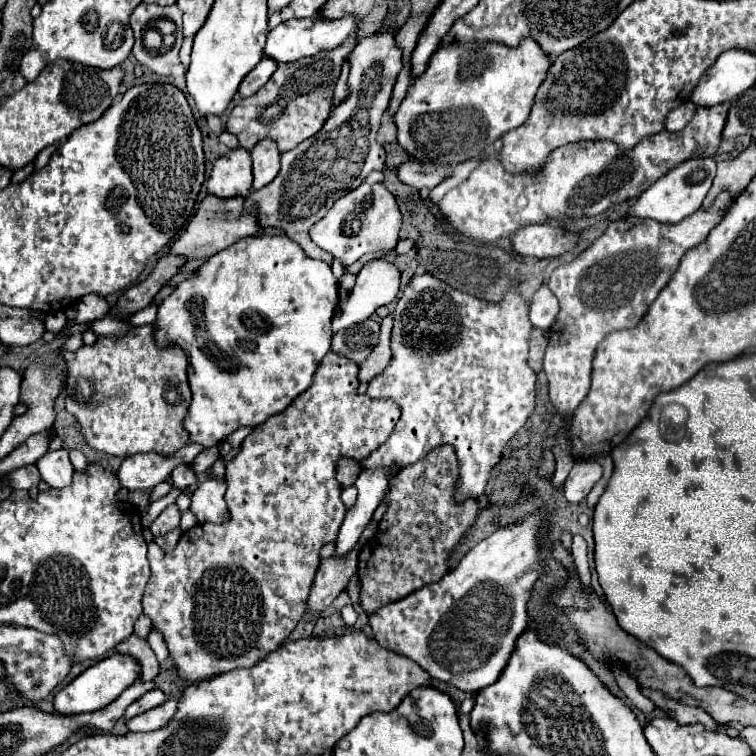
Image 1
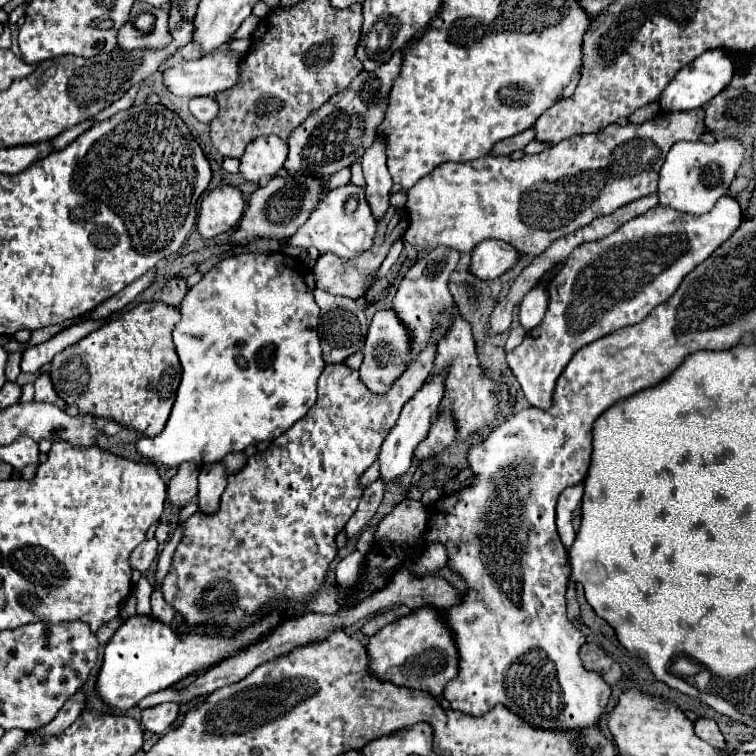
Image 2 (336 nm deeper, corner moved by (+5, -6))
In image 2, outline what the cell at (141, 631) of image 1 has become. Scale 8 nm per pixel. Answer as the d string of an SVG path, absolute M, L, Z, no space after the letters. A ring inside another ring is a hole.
M129 595L129 597L125 599L125 603L123 603L123 607L121 607L119 617L121 617L123 621L127 621L129 617L133 617L133 615L135 615L135 605L137 605L137 597L135 597L135 595Z

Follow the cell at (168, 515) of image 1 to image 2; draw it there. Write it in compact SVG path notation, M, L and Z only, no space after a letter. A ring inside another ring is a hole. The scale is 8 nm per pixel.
M155 537L141 541L131 553L131 567L145 573L151 567L151 563L157 559L157 547L159 543Z

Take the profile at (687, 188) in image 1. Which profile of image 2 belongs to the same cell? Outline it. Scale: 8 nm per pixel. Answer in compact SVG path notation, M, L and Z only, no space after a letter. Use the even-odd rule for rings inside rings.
M721 139L713 145L705 145L701 141L675 143L659 171L659 205L691 215L703 215L711 211L717 199L727 193L727 187L733 181L741 161L743 147L737 139Z

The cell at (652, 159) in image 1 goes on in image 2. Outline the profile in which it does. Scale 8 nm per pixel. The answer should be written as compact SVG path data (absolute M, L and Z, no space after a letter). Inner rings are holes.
M697 109L697 111L663 111L655 119L645 121L641 125L625 125L625 127L621 127L621 125L609 125L601 133L571 137L571 139L561 141L555 147L549 147L549 149L545 149L541 153L535 153L535 155L525 155L525 157L521 157L517 161L513 161L509 157L481 157L477 161L467 161L467 163L445 163L445 165L439 165L437 169L433 169L429 175L425 175L421 181L417 181L417 185L413 185L407 191L407 205L405 205L405 209L409 213L409 227L407 227L405 235L403 235L403 239L417 249L417 259L425 259L437 247L451 247L451 249L455 249L459 253L471 253L477 243L487 241L487 239L503 239L503 241L509 241L523 255L535 257L535 255L543 253L549 247L551 241L555 241L559 237L565 237L567 233L577 231L577 229L589 225L595 217L609 215L609 213L617 211L619 207L623 207L623 205L627 205L627 203L631 203L635 199L641 199L641 197L647 197L647 195L655 195L657 193L659 169L663 165L663 159L665 159L667 151L677 141L699 141L703 137L703 133L707 133L707 127L703 123L703 117L705 117L705 111L703 109Z

